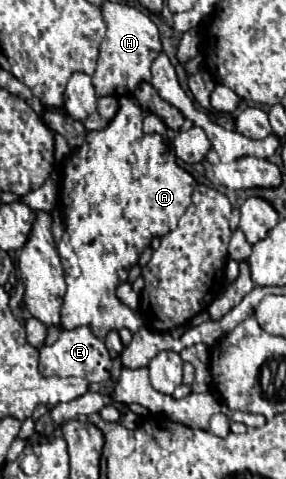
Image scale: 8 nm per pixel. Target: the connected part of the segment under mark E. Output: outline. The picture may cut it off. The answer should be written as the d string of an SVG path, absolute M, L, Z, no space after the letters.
M77 327L77 329L71 329L71 331L63 329L59 337L61 339L57 339L51 347L43 345L39 349L39 353L41 353L39 373L43 377L51 377L51 375L69 377L69 375L75 375L75 377L87 379L89 383L101 383L101 381L107 381L111 377L113 359L109 355L105 343L89 327Z

